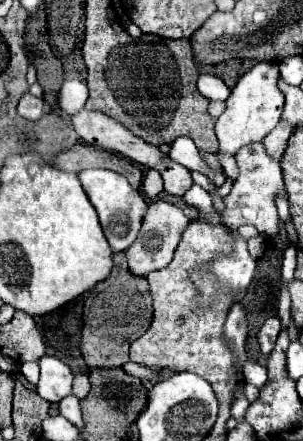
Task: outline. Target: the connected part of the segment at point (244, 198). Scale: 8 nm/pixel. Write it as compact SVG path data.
M252 143L236 151L236 161L238 161L238 181L234 183L230 195L224 199L224 211L220 213L222 223L236 231L242 225L254 225L262 235L274 237L280 231L280 219L276 211L276 193L284 185L282 181L282 169L276 159L270 159L264 151L262 143Z

